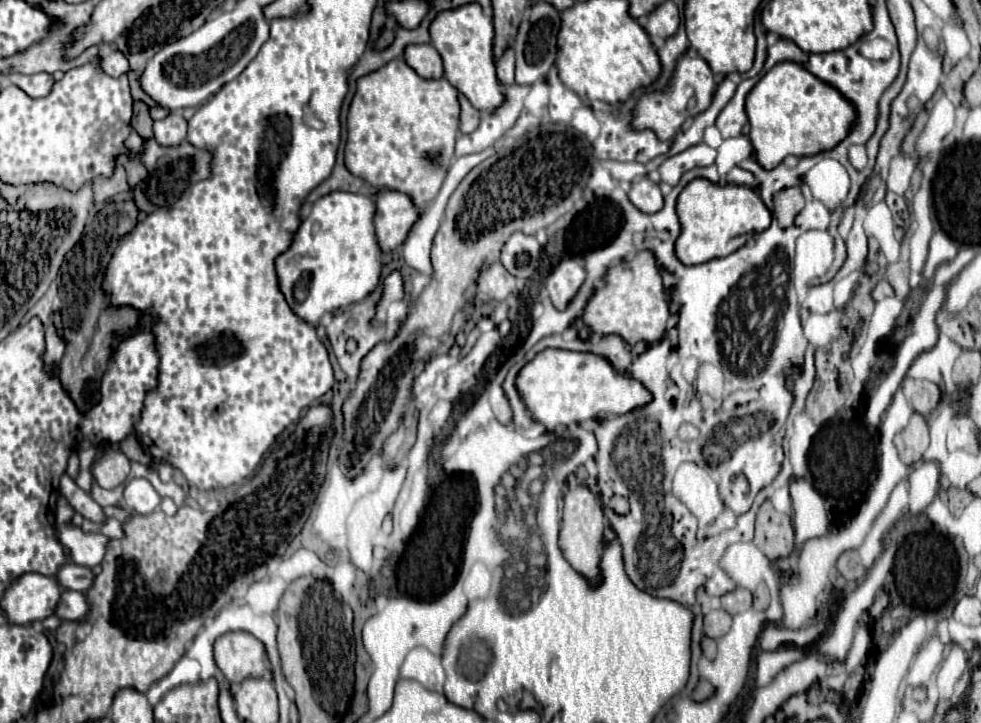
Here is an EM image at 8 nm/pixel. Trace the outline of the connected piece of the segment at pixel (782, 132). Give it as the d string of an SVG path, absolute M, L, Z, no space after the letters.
M788 60L760 78L748 96L746 112L756 160L766 170L778 166L788 154L802 158L836 148L858 118L856 106L842 92L810 74L802 64Z

